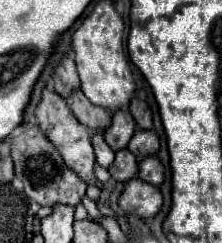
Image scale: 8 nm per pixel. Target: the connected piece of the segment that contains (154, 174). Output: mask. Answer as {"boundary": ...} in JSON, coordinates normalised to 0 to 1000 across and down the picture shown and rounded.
{"boundary":[[[662,642],[653,658],[626,667],[626,716],[617,716],[617,733],[635,733],[644,749],[716,765],[734,749],[734,724],[743,724],[734,716],[734,683],[707,658],[707,642]]]}

